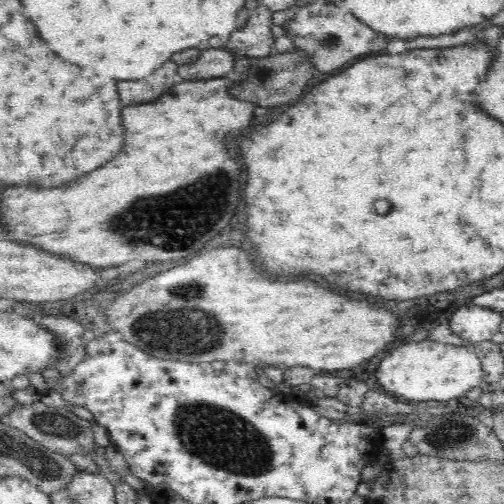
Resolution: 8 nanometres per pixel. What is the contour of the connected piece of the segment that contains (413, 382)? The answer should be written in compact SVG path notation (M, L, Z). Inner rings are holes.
M427 337L426 340L418 342L404 342L377 362L375 378L382 386L383 392L392 392L413 403L455 402L472 388L480 386L483 377L482 361L474 350L448 345Z

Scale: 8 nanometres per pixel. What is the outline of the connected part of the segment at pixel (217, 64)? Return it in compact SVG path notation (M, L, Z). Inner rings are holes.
M222 48L204 50L196 62L180 66L180 76L186 80L220 78L232 70L234 59L234 54Z

